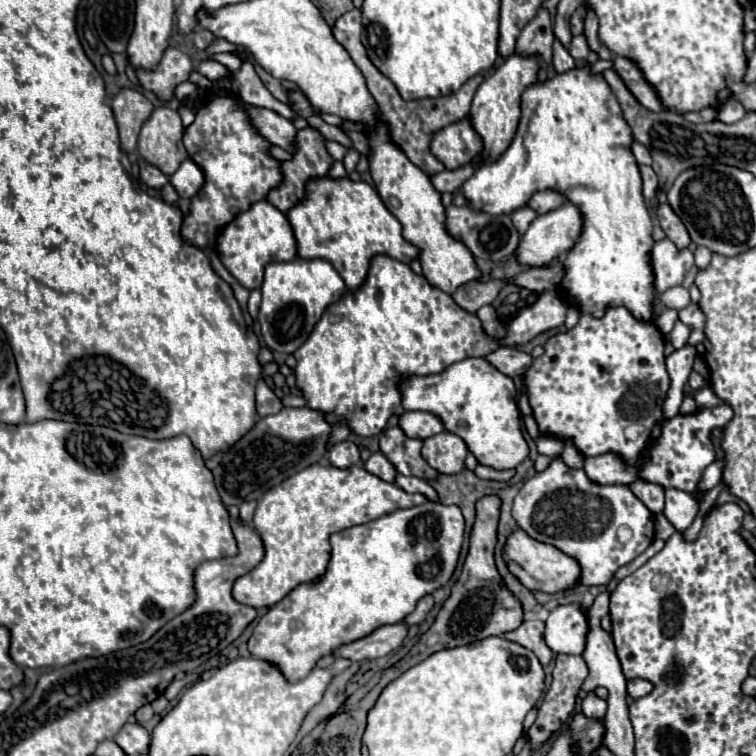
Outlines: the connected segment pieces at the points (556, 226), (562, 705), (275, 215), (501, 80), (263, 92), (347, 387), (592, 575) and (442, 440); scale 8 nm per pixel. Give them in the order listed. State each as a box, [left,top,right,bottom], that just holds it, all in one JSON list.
[[518,201,582,267],[530,655,588,749],[218,201,298,289],[470,53,540,161],[232,51,298,121],[294,255,568,437],[512,457,654,585],[422,431,468,475]]

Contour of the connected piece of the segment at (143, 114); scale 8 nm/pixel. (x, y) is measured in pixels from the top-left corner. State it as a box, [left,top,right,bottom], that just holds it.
[112,89,154,153]

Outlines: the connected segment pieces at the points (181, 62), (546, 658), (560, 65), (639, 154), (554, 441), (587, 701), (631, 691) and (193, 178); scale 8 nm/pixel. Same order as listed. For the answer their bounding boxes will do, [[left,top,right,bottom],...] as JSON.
[[136,47,192,99],[504,621,554,665],[554,39,576,73],[630,143,652,165],[535,436,564,456],[582,693,606,719],[628,679,654,699],[170,159,204,197]]

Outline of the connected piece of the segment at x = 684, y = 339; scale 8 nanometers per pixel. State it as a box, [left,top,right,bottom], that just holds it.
[666,319,690,349]

